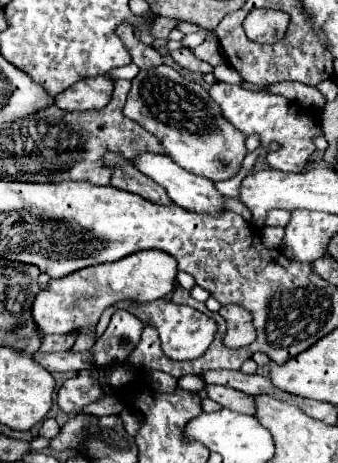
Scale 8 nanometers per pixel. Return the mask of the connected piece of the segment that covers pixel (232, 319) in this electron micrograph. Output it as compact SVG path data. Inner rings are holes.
M225 305L225 307L221 307L219 313L227 321L227 333L225 333L225 339L223 339L225 347L239 349L239 347L245 347L245 345L253 343L257 333L253 329L251 315L243 307Z

